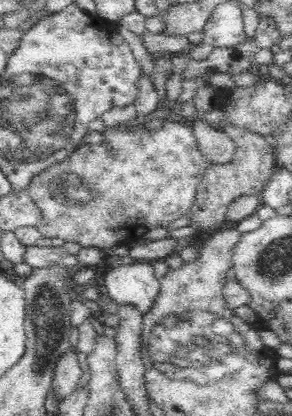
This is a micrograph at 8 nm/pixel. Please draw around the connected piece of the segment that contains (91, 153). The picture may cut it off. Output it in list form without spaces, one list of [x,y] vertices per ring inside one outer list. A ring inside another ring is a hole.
[[[175,118],[153,131],[126,131],[122,126],[119,130],[105,129],[102,134],[104,143],[84,142],[68,158],[38,172],[31,179],[27,193],[40,208],[41,218],[37,226],[42,238],[59,238],[77,242],[83,248],[98,247],[108,251],[117,243],[133,243],[147,231],[187,214],[197,183],[207,167],[201,161],[188,124]]]

